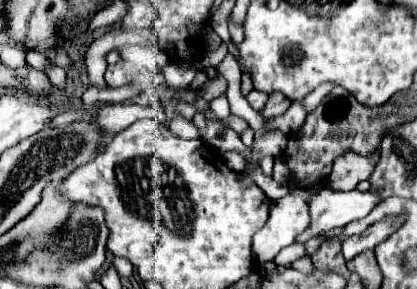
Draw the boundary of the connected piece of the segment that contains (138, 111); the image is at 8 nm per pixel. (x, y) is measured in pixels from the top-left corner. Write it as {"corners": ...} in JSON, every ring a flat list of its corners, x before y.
{"corners":[[118,103,118,105,100,105,96,111,96,123,100,125,102,131,106,131,110,137,116,133,124,131,138,119,156,119,162,127,168,127,166,113,160,105,154,107,142,107,142,105,132,105,132,103]]}

